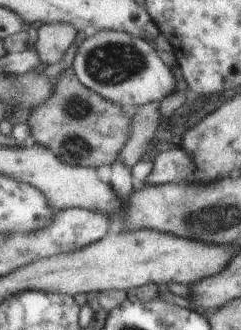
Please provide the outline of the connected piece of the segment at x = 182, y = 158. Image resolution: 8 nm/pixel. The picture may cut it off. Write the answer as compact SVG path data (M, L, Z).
M176 142L172 143L169 150L160 153L154 162L154 169L150 177L143 185L166 185L166 183L180 183L180 181L191 180L194 177L194 161L188 153L184 153L182 146Z

